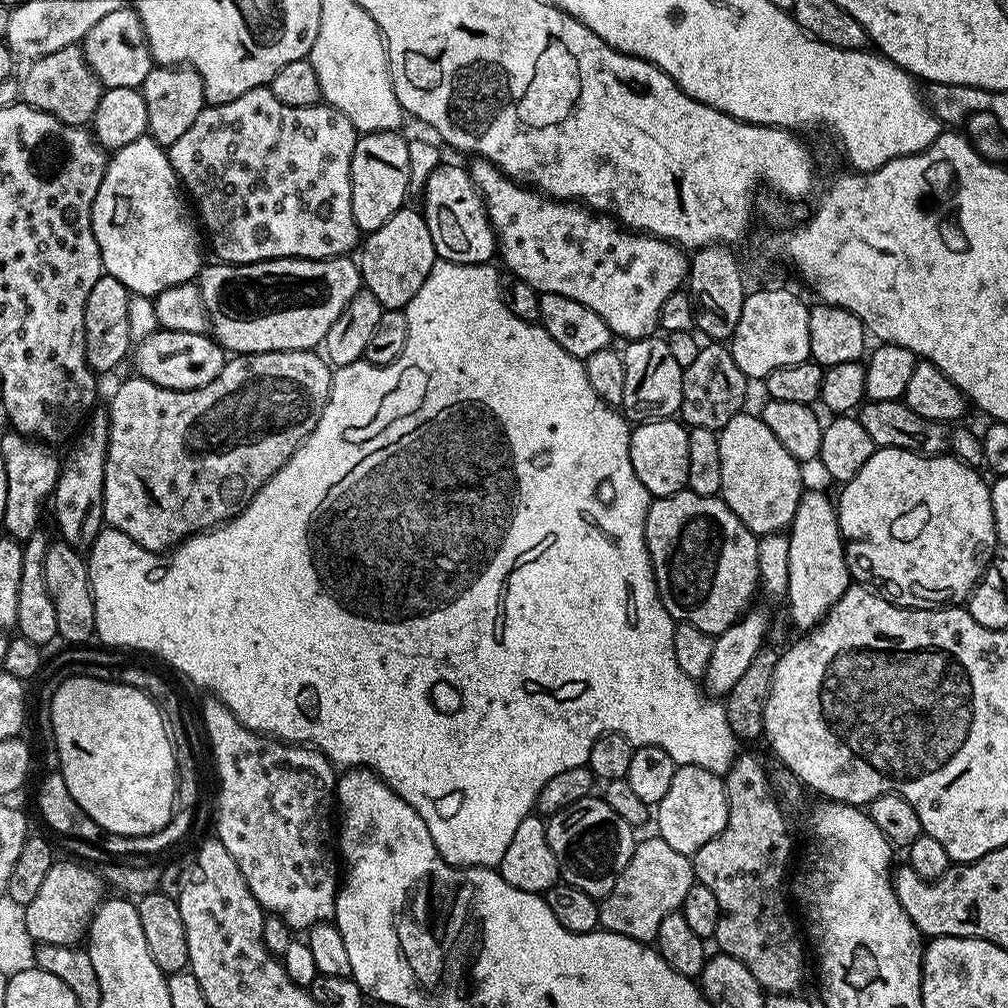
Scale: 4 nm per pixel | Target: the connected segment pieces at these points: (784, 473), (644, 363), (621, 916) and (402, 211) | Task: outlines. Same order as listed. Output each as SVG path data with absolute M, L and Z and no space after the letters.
M747 411L740 412L734 418L730 418L730 422L726 422L726 426L718 433L720 437L718 454L722 454L720 496L726 502L728 509L759 538L775 532L784 532L791 525L798 510L798 502L806 491L806 485L804 485L804 476L800 473L801 461L795 460L790 450L786 450L786 446L782 446L778 438L774 438L770 426L766 426L764 419L759 415L748 415Z
M653 334L644 336L641 340L627 341L623 347L622 355L626 366L626 387L622 393L623 415L633 425L673 419L682 406L684 369L670 355L667 339Z
M652 834L649 840L641 839L630 854L630 862L626 862L626 870L618 874L614 890L599 901L600 928L626 938L655 941L662 918L683 909L686 890L690 890L692 883L694 877L689 857L673 850L659 835Z
M411 206L399 208L390 218L386 218L386 222L382 222L382 226L378 226L378 230L367 233L359 245L359 252L358 263L363 287L370 294L374 294L374 298L378 298L378 302L385 310L407 308L410 298L414 298L414 294L418 294L418 286L422 286L422 282L426 282L426 274L430 274L430 270L438 259L434 250L434 238L430 238L430 230L424 221L423 211L416 209L415 212Z

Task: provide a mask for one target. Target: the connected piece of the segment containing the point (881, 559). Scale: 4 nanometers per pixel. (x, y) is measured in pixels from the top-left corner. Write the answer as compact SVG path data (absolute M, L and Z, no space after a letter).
M877 448L870 462L841 487L836 504L849 577L901 608L956 606L967 601L998 552L992 490L980 475L951 454L919 456L897 448Z

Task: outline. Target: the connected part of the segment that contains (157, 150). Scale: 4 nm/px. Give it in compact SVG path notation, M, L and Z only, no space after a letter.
M147 134L138 138L138 142L130 142L130 146L122 146L117 152L111 153L104 168L104 177L98 186L98 194L94 194L92 230L94 242L98 242L103 271L118 278L118 282L122 282L122 286L126 286L129 293L155 298L159 292L170 286L191 284L199 277L202 267L201 233L194 223L193 213L186 203L181 182L176 171L172 169L167 151Z

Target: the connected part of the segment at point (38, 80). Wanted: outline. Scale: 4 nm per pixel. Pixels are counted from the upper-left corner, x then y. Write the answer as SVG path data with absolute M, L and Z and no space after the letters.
M80 44L62 46L62 50L54 50L54 54L46 54L33 60L25 68L28 69L25 70L24 76L19 77L20 100L23 103L75 128L91 125L94 110L98 110L98 102L105 87L90 70Z

